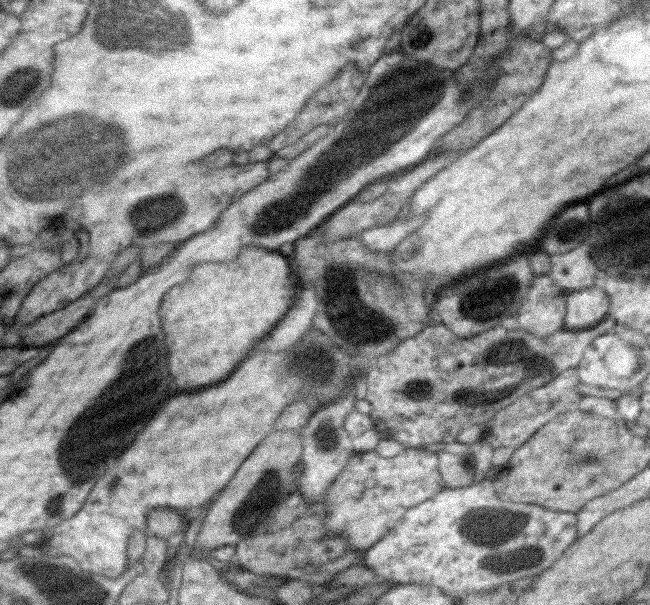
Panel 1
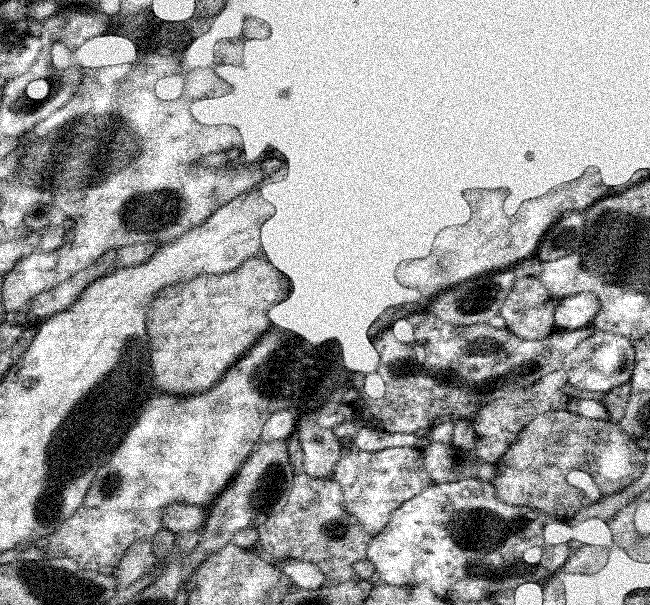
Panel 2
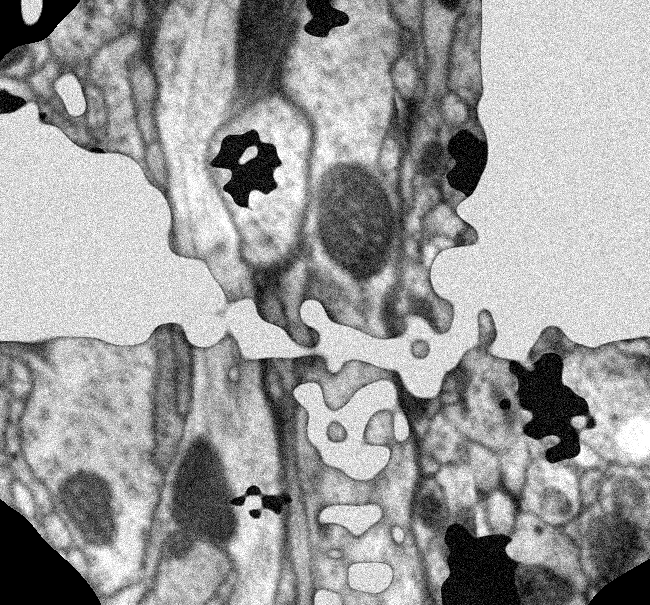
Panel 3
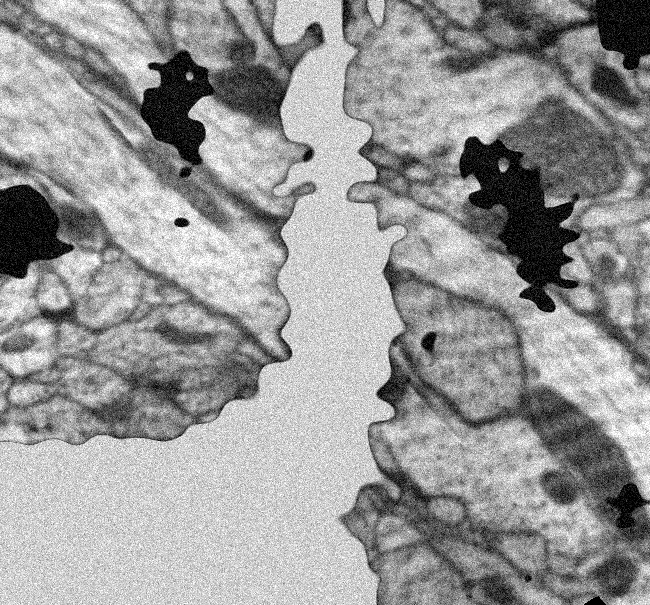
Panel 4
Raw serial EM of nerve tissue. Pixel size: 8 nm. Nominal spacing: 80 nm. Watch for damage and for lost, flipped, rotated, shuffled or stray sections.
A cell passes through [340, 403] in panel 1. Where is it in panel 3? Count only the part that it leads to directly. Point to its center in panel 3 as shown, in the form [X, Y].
[444, 220]

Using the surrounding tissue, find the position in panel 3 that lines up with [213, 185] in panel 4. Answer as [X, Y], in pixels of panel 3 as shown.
[293, 479]

